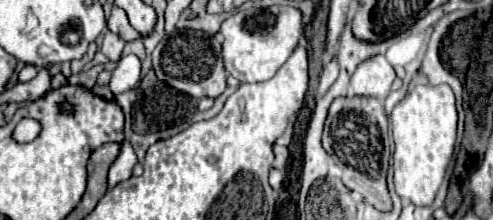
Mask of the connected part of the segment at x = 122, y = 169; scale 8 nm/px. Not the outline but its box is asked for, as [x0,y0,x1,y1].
[109,141,137,189]

